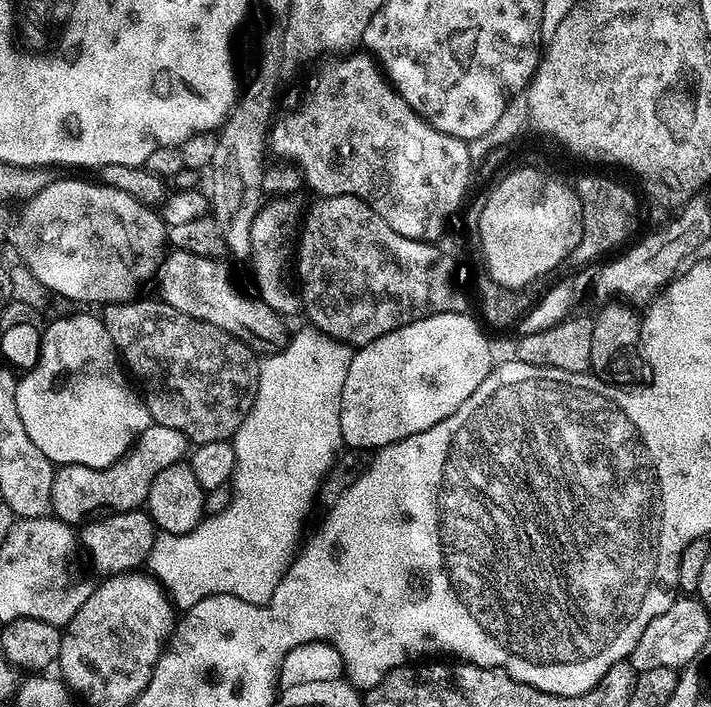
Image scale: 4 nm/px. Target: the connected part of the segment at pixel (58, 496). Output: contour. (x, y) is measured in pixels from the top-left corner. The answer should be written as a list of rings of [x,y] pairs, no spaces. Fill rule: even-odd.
[[[151,423],[136,443],[110,466],[91,468],[81,464],[61,464],[54,474],[54,486],[50,486],[51,515],[76,526],[97,514],[135,512],[147,501],[154,478],[158,478],[166,466],[181,463],[189,452],[190,442],[182,430]]]

